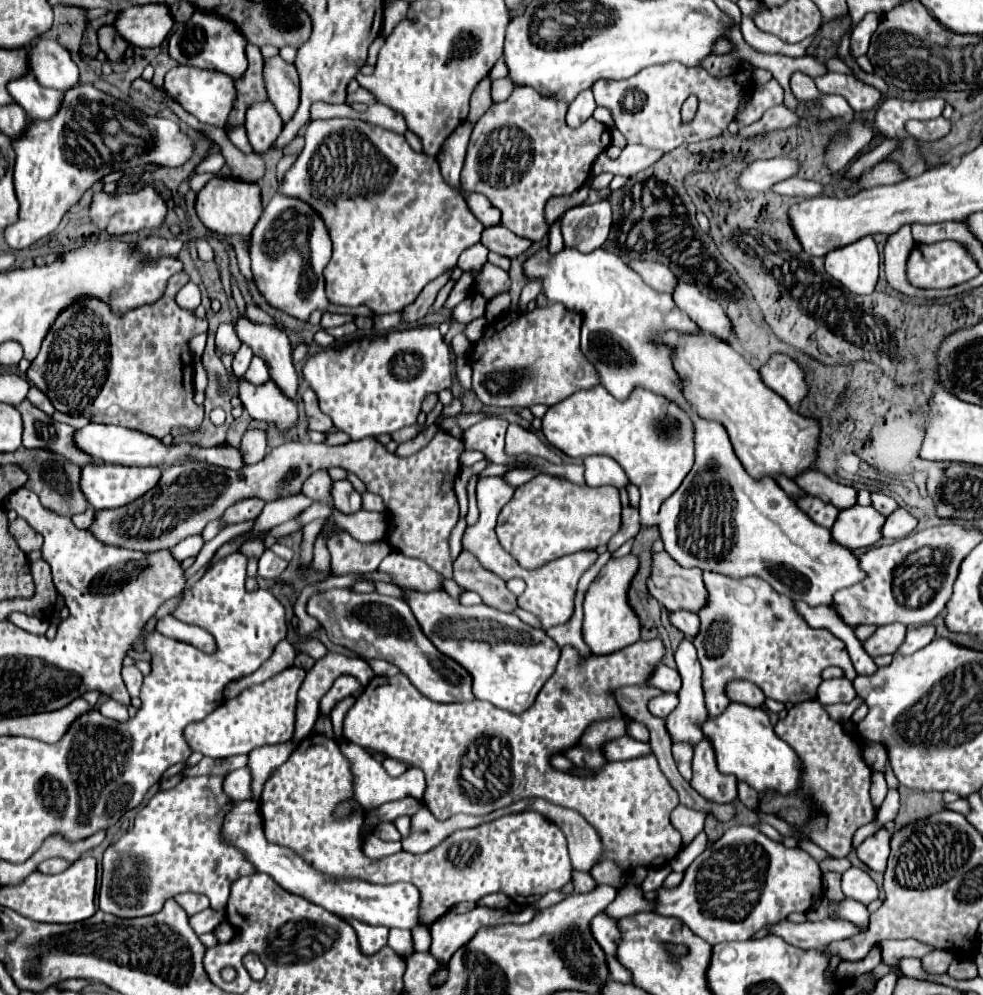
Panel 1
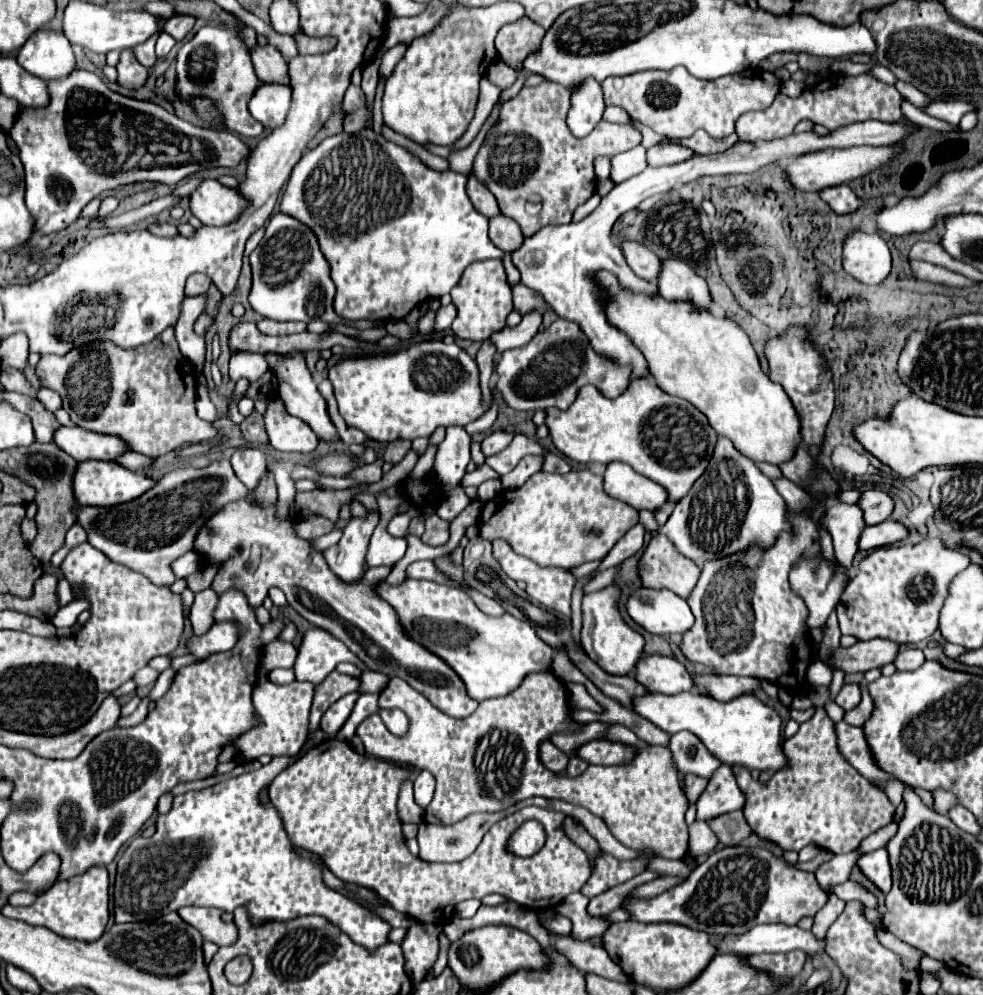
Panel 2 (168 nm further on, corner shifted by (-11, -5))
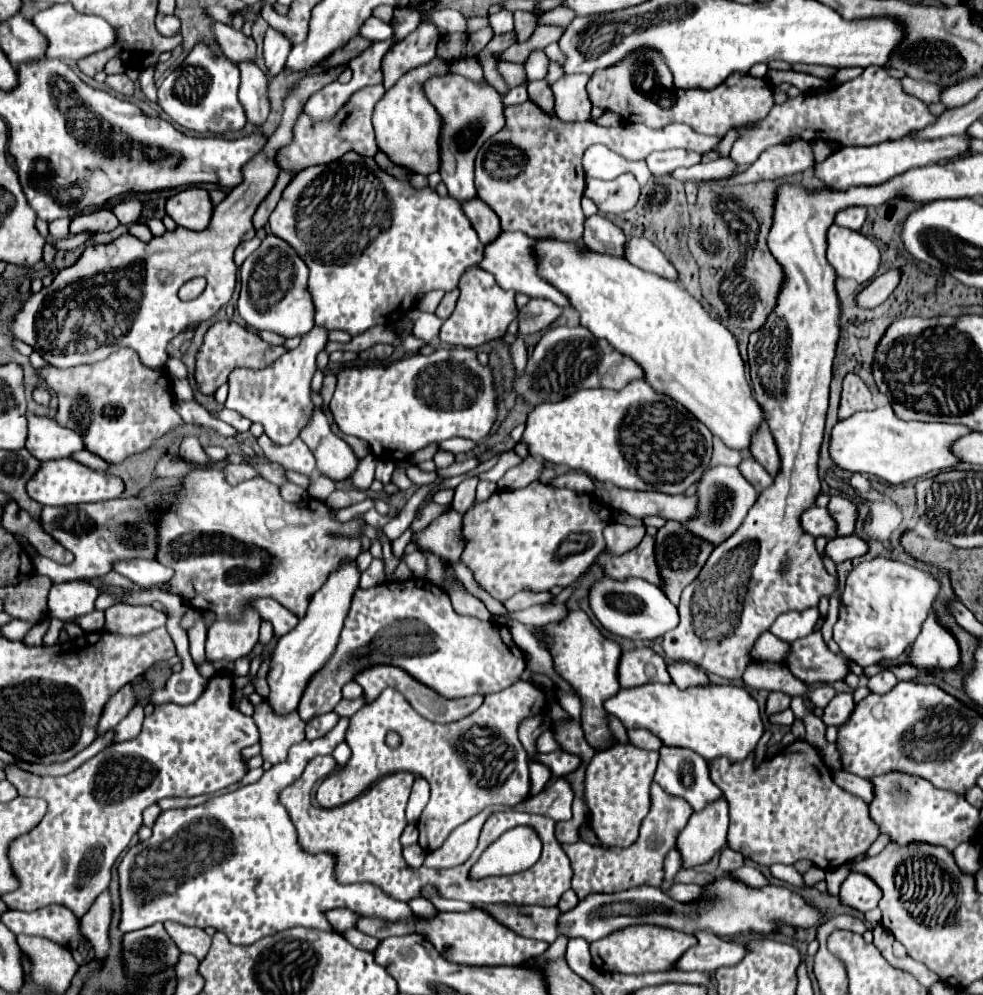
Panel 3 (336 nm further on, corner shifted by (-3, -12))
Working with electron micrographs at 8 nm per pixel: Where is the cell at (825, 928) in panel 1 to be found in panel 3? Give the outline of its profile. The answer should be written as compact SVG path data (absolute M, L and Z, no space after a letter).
M702 931L702 935L696 935L698 943L682 955L676 969L682 971L700 971L706 975L712 975L720 967L732 967L738 965L746 953L748 945L738 941L724 941L716 935L710 935Z

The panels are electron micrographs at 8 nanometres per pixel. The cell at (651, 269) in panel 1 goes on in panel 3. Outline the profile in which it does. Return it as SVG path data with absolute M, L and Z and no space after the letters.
M594 215L594 217L586 219L582 239L592 251L596 251L600 255L626 257L628 237L622 233L622 229L618 229L614 223L610 223L602 215Z

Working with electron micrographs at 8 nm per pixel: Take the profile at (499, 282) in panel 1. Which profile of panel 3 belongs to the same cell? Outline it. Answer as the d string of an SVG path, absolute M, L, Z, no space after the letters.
M530 299L518 311L518 331L520 335L530 335L540 329L546 329L554 319L562 315L562 309L546 299Z

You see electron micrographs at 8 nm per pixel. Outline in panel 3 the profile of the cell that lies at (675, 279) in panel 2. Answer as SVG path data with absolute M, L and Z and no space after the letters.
M630 237L626 245L626 259L640 267L642 271L660 275L668 281L678 281L678 271L676 267L664 257L664 253L654 247L648 239L644 237Z

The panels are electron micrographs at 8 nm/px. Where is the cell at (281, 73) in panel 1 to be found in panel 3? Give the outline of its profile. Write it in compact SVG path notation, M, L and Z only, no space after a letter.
M214 23L214 39L220 43L222 53L232 61L232 63L244 63L256 61L256 43L252 37L246 37L242 31L232 29L230 25L224 23Z

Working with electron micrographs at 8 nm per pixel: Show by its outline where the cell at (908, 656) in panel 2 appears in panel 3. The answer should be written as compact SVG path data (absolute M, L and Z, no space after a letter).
M884 671L868 679L868 689L872 693L888 693L896 683L898 683L898 677L892 671Z

